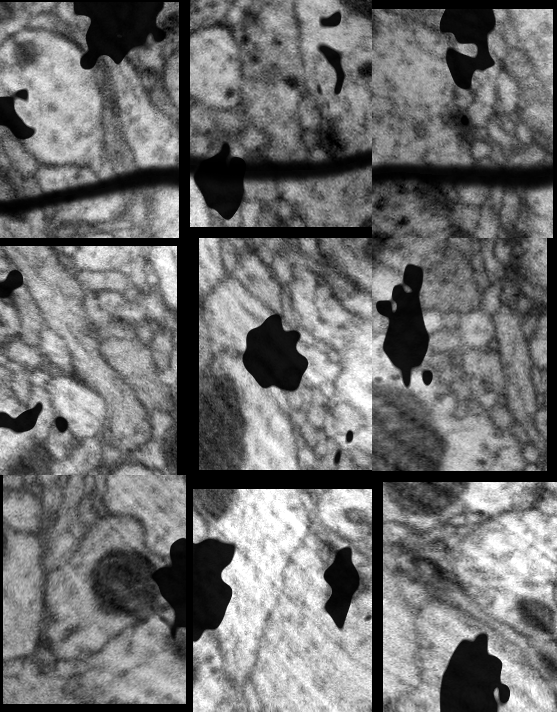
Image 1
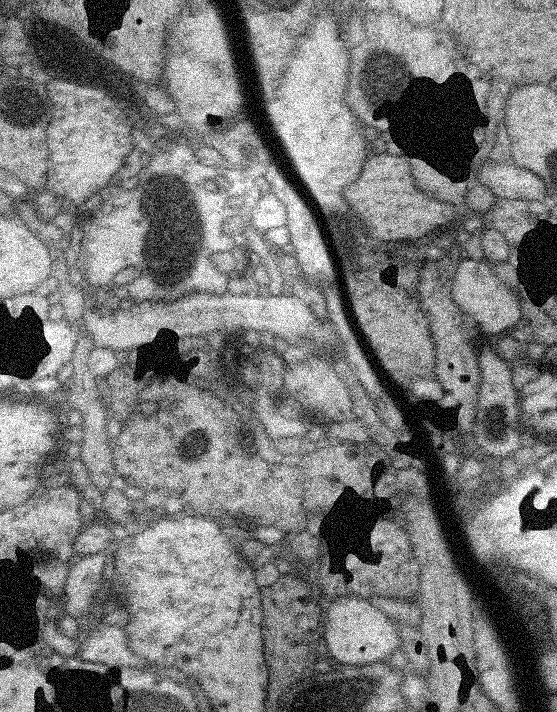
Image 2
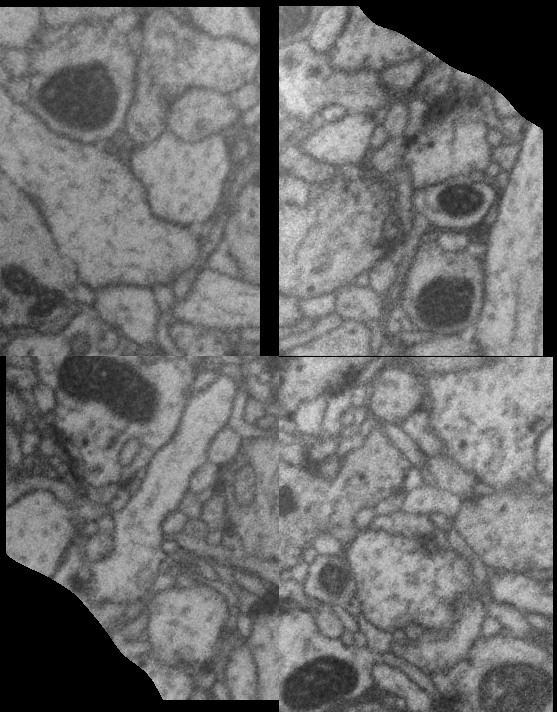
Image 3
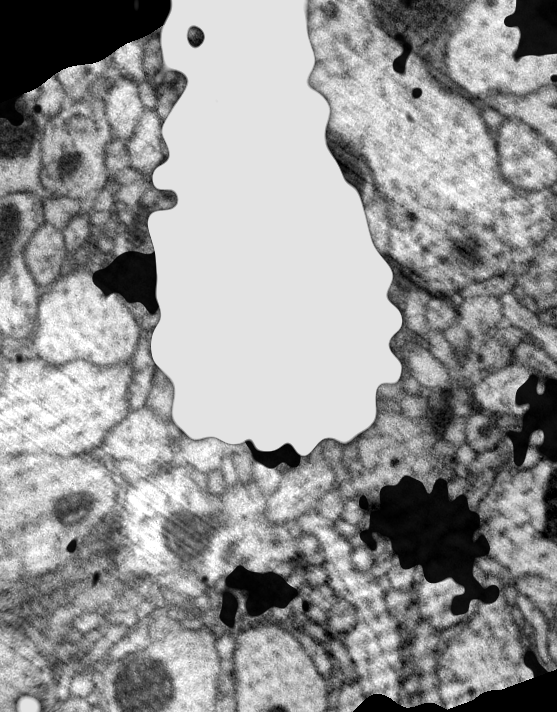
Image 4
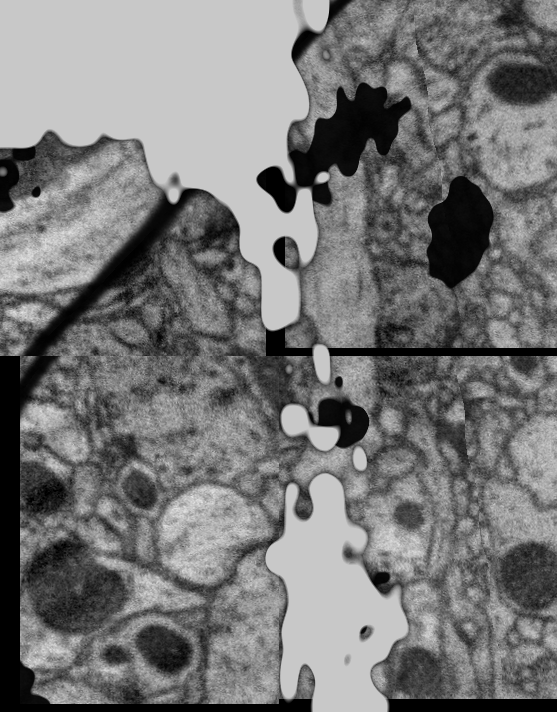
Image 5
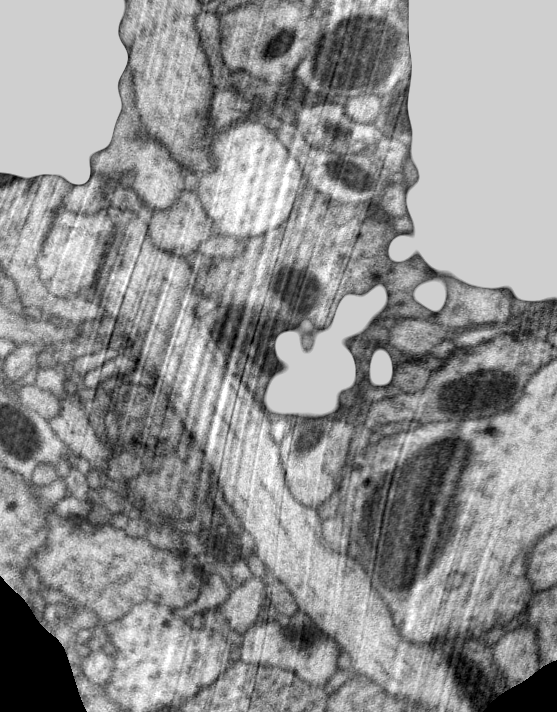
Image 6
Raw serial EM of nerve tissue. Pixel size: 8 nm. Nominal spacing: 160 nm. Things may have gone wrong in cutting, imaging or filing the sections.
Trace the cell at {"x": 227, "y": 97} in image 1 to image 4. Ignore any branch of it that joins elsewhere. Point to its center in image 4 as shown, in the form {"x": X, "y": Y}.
{"x": 526, "y": 159}

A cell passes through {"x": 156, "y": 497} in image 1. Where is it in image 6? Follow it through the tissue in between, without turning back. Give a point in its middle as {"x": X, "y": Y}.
{"x": 253, "y": 186}

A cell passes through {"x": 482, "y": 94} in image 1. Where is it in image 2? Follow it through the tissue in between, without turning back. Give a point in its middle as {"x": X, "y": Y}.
{"x": 105, "y": 645}

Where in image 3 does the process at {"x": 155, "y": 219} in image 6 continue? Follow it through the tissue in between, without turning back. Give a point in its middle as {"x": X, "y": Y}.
{"x": 217, "y": 301}

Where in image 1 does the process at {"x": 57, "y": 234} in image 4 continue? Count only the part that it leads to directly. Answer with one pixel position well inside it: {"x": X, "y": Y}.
{"x": 105, "y": 586}

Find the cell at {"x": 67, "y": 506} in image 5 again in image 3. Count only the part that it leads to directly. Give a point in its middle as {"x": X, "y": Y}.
{"x": 301, "y": 81}

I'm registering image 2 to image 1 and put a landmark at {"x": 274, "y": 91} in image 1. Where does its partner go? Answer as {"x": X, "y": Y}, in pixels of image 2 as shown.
{"x": 292, "y": 593}

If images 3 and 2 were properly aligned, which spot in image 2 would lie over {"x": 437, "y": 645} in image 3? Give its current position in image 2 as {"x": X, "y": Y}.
{"x": 146, "y": 631}

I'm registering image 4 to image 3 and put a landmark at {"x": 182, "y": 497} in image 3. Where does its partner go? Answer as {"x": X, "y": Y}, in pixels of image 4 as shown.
{"x": 344, "y": 528}

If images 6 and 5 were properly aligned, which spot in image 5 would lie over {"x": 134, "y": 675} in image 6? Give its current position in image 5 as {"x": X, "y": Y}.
{"x": 553, "y": 113}

